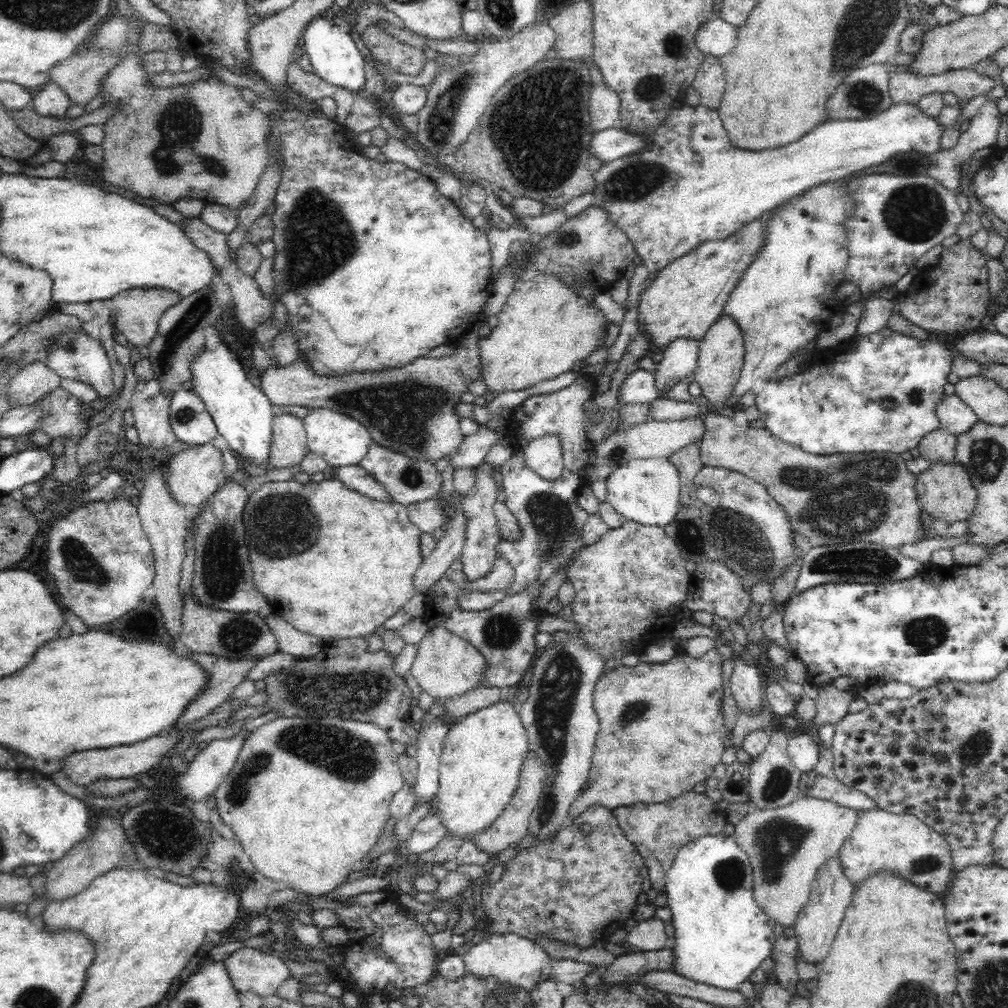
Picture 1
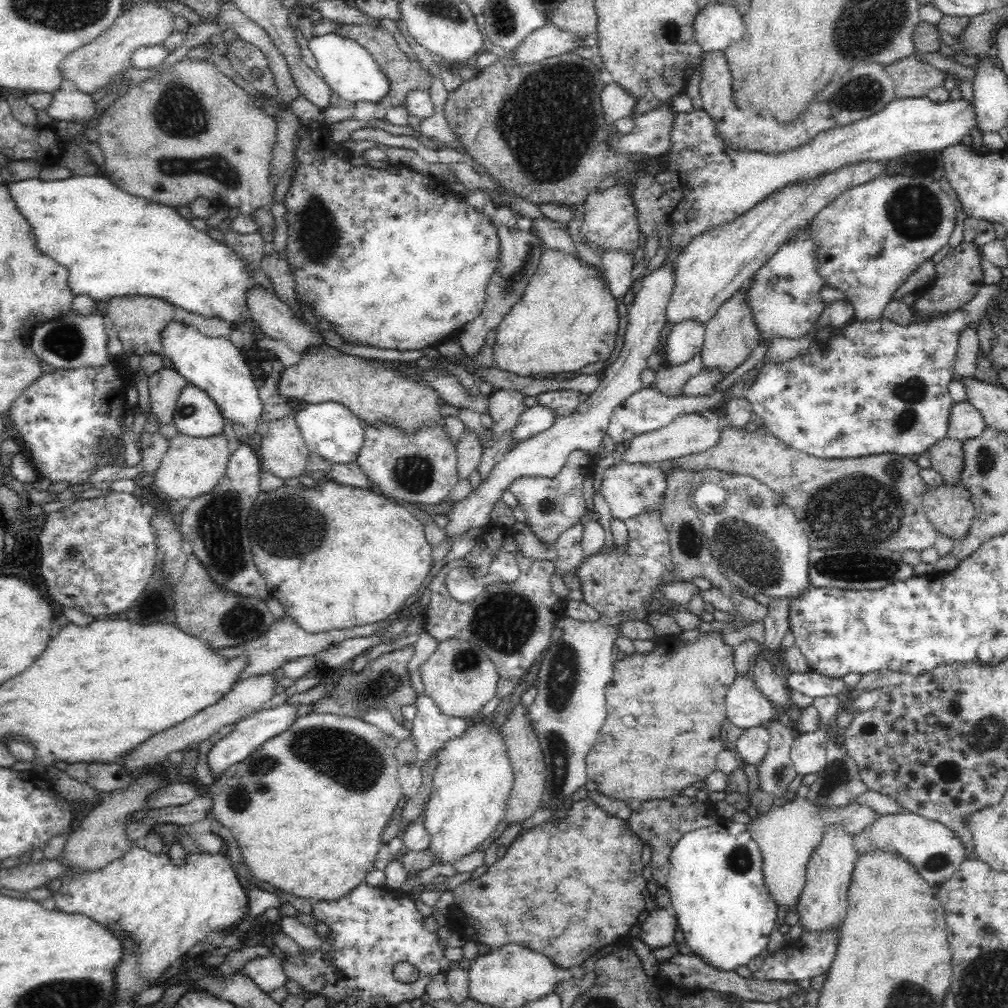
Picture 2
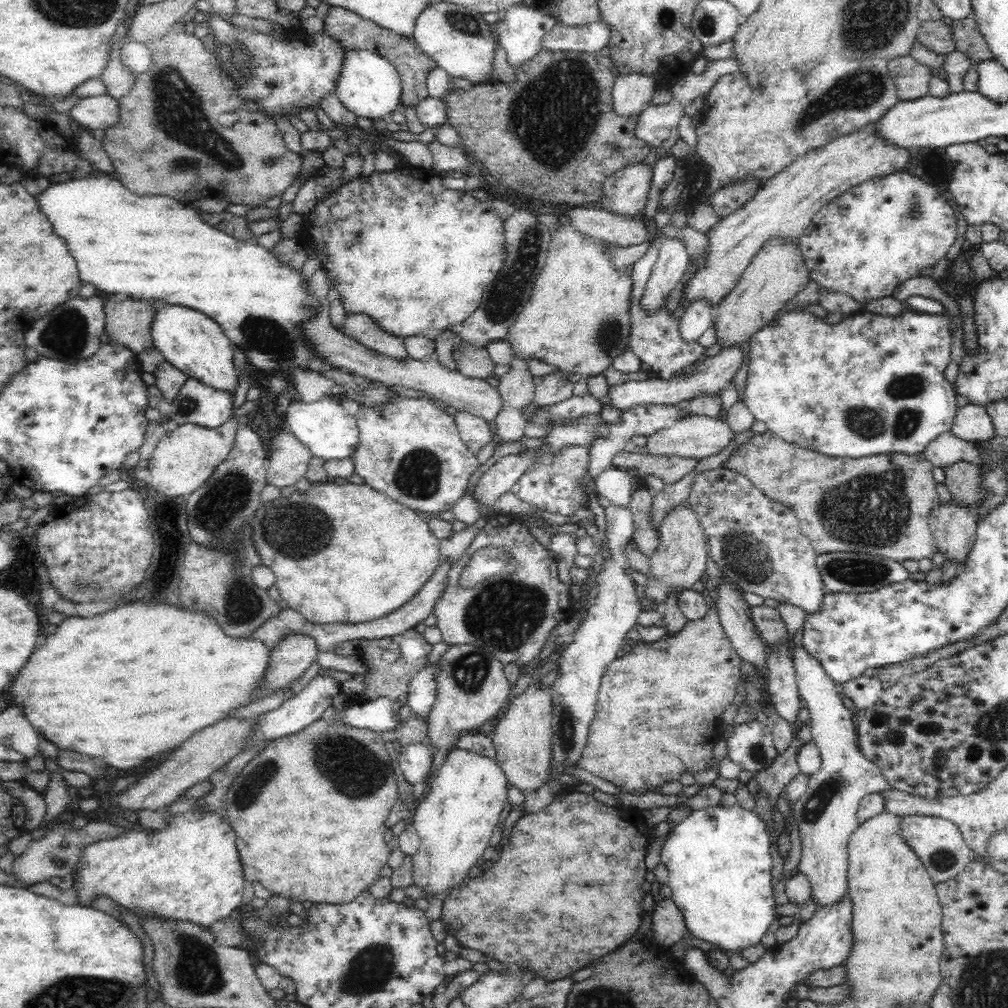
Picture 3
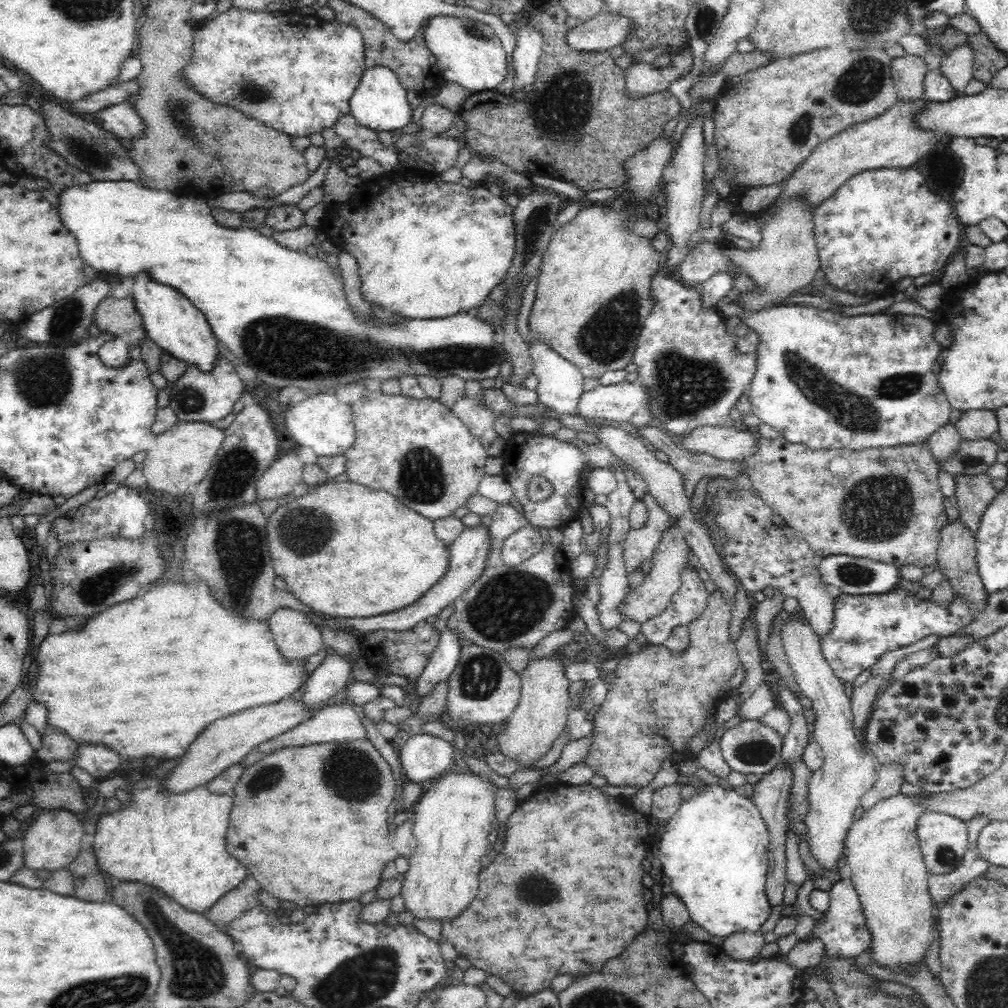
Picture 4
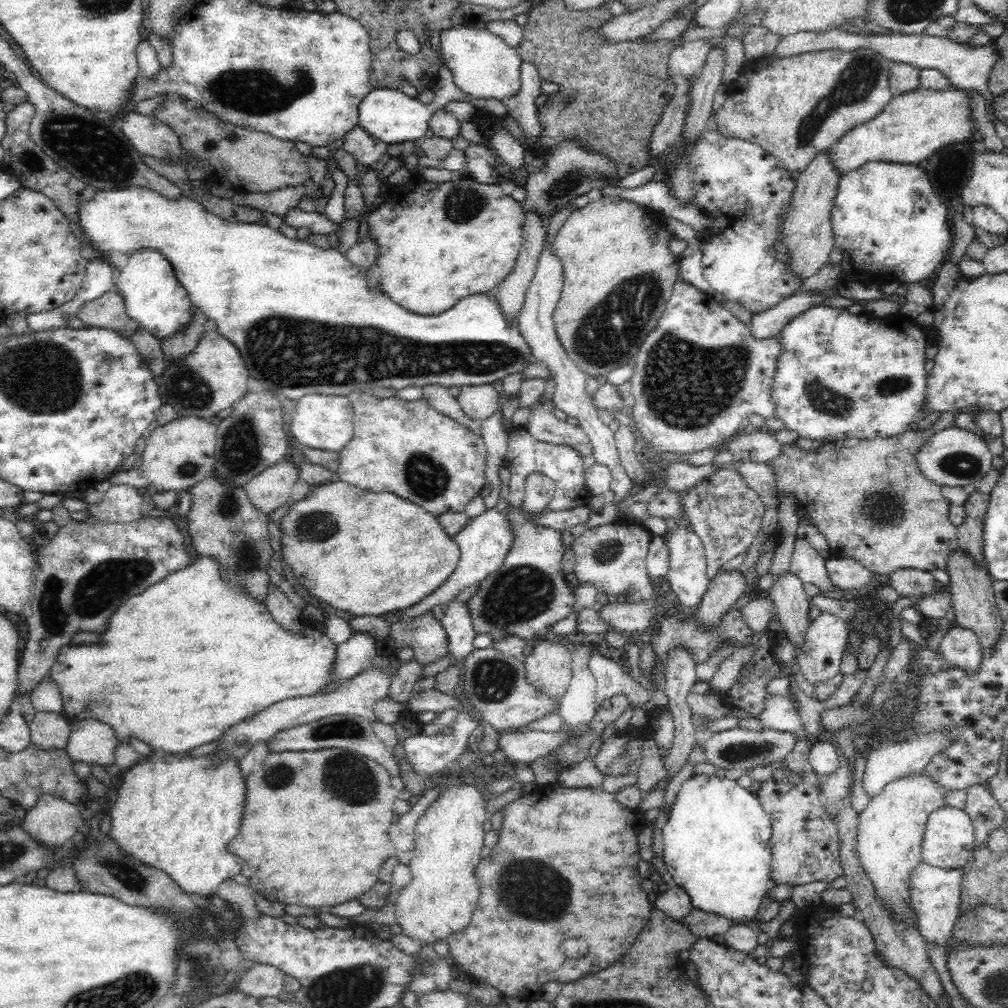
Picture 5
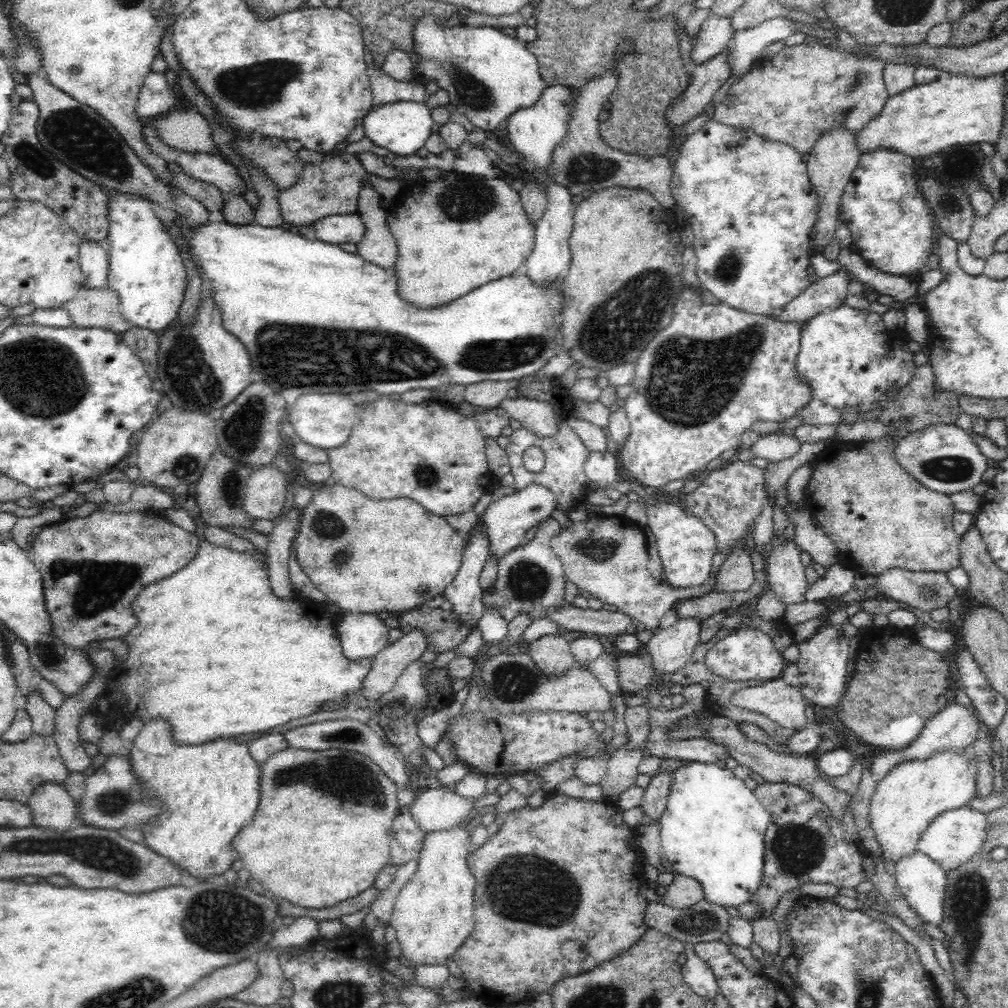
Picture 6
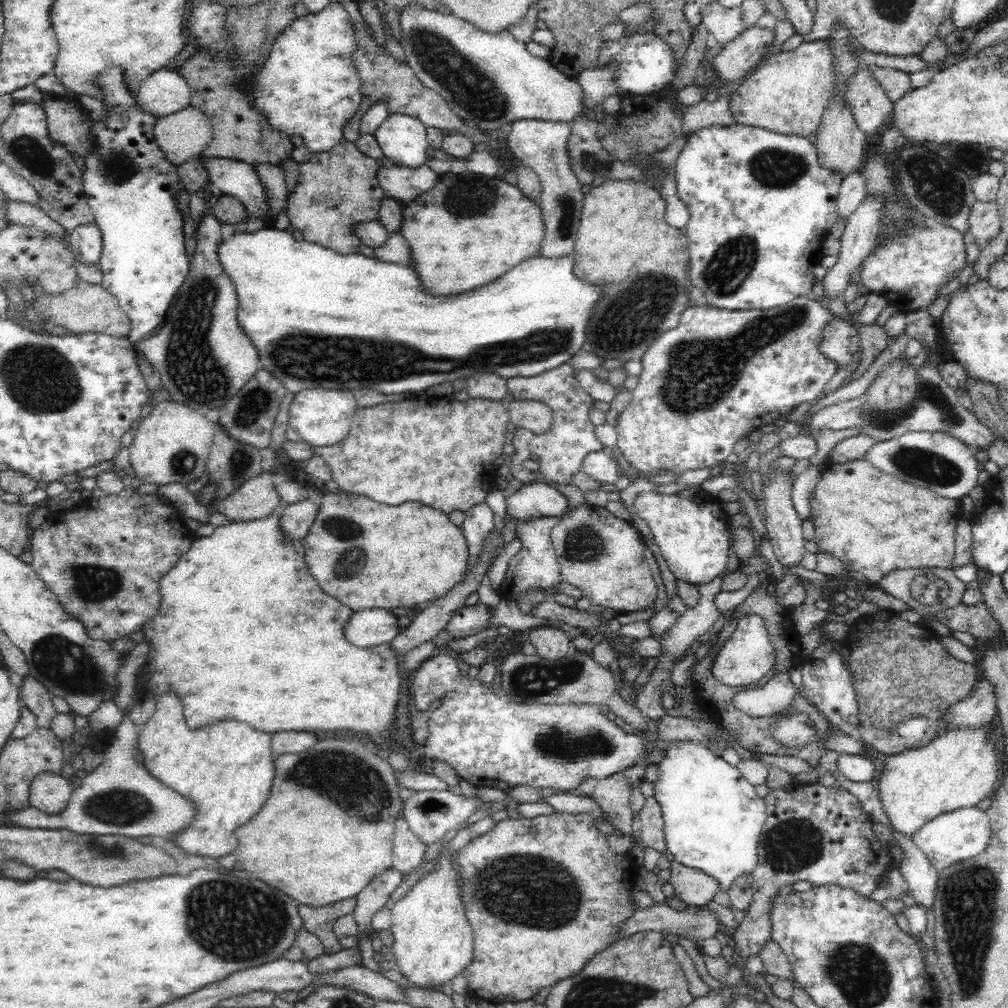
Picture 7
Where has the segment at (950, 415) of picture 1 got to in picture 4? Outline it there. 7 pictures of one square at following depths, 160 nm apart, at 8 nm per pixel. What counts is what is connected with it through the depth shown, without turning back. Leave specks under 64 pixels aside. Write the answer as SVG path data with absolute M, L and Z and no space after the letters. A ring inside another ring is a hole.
M994 409L962 411L952 424L962 440L990 439L992 434L998 433L998 421Z

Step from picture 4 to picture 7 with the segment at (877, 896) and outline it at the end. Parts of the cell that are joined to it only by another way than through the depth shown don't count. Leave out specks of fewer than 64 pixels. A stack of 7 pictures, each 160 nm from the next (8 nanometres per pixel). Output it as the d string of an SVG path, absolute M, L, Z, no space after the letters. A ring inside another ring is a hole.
M986 727L953 729L930 741L923 748L909 749L890 756L881 772L877 795L892 830L903 834L904 837L912 838L919 828L936 819L936 816L960 808L977 807L978 803L993 795L1001 781L1002 765L1002 749L989 740Z

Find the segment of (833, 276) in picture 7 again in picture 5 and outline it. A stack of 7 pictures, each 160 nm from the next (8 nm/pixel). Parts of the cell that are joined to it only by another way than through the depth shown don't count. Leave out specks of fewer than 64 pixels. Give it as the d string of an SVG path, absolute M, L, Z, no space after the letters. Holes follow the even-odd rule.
M794 293L791 297L783 299L770 309L754 314L749 329L755 340L768 340L777 337L782 328L792 318L799 316L805 310L818 307L827 296L820 294Z

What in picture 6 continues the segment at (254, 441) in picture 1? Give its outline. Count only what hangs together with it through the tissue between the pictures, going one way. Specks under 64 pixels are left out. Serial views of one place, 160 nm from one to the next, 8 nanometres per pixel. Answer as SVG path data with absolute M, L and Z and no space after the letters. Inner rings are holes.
M111 195L107 240L112 242L112 252L107 287L117 293L122 317L128 323L156 332L177 322L187 290L187 270L166 225L160 222L158 214L154 216L150 206L150 201L140 195Z

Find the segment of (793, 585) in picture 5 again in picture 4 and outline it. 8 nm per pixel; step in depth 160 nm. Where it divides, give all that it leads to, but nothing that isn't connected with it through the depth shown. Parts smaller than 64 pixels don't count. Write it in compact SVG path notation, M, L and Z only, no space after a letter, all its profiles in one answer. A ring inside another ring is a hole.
M789 614L781 630L785 653L800 694L811 702L816 720L811 738L824 754L822 767L814 771L808 784L808 811L803 823L807 825L809 851L823 869L840 872L839 861L844 857L845 840L863 794L878 782L877 766L867 755L864 742L856 737L851 698L844 693L844 685L832 672L820 650L820 641L812 627L799 615Z

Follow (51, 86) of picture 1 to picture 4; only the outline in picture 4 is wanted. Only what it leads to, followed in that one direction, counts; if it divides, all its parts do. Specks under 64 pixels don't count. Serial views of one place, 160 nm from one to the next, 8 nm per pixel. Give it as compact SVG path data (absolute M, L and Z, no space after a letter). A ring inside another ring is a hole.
M128 102L110 104L94 113L98 125L113 135L122 138L135 139L144 134L144 121L136 113L135 108Z

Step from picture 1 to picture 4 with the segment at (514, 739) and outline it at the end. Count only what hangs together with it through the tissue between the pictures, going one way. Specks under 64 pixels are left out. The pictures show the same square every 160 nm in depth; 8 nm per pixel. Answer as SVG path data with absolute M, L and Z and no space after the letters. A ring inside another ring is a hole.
M460 763L457 772L440 776L436 782L429 783L420 801L415 805L416 818L412 825L413 835L417 840L417 849L409 858L409 867L404 876L402 898L406 908L415 918L456 918L472 902L479 890L479 875L486 861L488 836L495 822L495 797L498 789L490 780L479 773L468 771Z

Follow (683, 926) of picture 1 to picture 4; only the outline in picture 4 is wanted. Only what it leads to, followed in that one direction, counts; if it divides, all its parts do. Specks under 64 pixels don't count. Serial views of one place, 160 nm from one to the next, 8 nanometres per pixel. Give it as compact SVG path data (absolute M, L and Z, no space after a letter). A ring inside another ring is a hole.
M708 786L704 792L696 792L688 802L683 802L682 806L676 812L676 815L668 822L661 834L659 840L659 853L658 858L661 862L663 875L668 878L672 887L672 892L683 901L686 905L689 920L699 924L704 931L708 932L711 941L724 940L728 935L736 934L739 932L760 933L762 925L767 921L767 918L771 913L771 904L767 897L766 884L767 884L767 872L769 867L769 857L767 856L767 848L770 840L768 840L768 829L758 813L756 806L751 802L749 798L744 798L740 794L736 794L736 791L724 790L721 786Z

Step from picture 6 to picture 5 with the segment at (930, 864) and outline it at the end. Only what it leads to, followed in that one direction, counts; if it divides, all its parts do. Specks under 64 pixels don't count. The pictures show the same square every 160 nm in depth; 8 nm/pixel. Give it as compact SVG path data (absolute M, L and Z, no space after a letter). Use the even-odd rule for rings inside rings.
M920 863L918 868L914 868L914 872L910 874L910 896L911 902L913 902L913 910L916 914L916 927L920 931L920 934L924 937L927 943L930 943L932 947L938 945L938 947L944 947L948 949L948 940L952 935L952 928L956 920L956 916L959 912L959 904L961 903L961 888L962 882L964 882L965 868L956 869L942 869L938 866L930 866Z

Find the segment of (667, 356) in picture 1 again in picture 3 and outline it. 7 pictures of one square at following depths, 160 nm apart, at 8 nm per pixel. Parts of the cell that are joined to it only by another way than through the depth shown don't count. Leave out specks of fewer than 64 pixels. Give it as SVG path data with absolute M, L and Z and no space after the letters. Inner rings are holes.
M706 301L694 302L687 305L680 314L680 337L683 341L694 342L699 341L700 336L710 330L713 324L714 309Z

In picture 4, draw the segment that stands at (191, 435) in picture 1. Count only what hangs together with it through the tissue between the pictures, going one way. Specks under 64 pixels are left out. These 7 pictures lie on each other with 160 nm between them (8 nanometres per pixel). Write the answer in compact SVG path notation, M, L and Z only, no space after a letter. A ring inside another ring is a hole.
M223 356L217 358L216 364L208 373L189 365L187 371L170 387L169 407L174 410L178 420L182 422L207 422L212 424L218 420L226 418L232 407L240 399L245 386L238 377L236 369Z

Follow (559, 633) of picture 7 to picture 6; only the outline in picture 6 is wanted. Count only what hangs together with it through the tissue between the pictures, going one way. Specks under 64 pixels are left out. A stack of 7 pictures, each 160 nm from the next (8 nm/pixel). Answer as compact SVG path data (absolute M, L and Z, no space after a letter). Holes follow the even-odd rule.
M546 635L527 644L526 653L536 667L551 678L563 675L575 665L570 648L570 641L564 635Z

